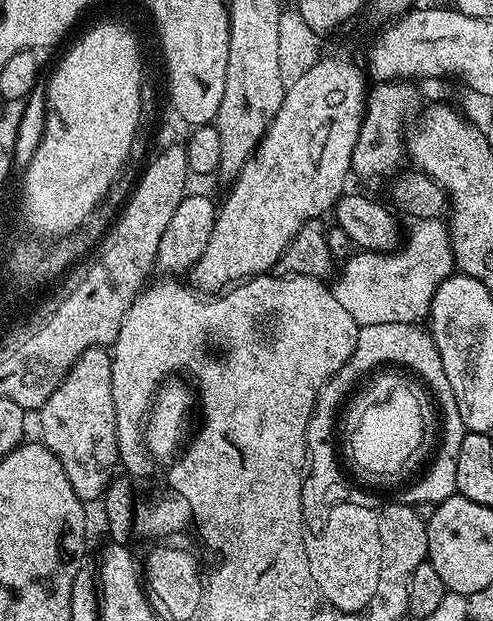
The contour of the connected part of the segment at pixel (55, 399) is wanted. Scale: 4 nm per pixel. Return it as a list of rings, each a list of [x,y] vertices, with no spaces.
[[[92,348],[82,354],[59,386],[39,409],[40,443],[51,449],[71,482],[71,490],[82,502],[100,501],[109,481],[114,479],[113,467],[119,461],[115,398],[111,398],[111,366],[113,357],[104,348]]]

